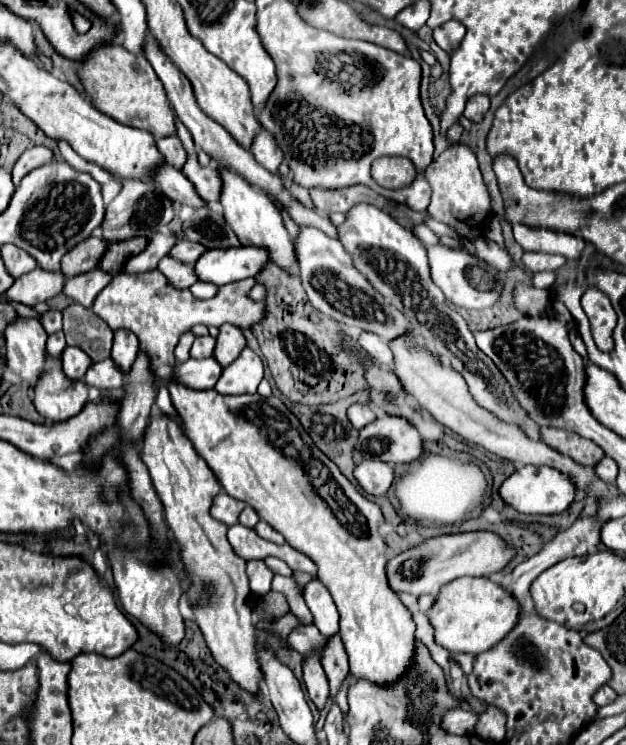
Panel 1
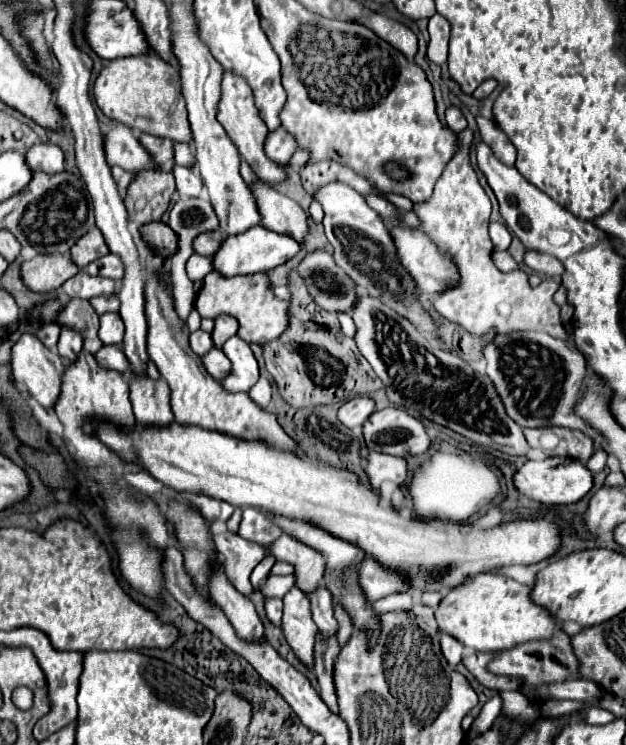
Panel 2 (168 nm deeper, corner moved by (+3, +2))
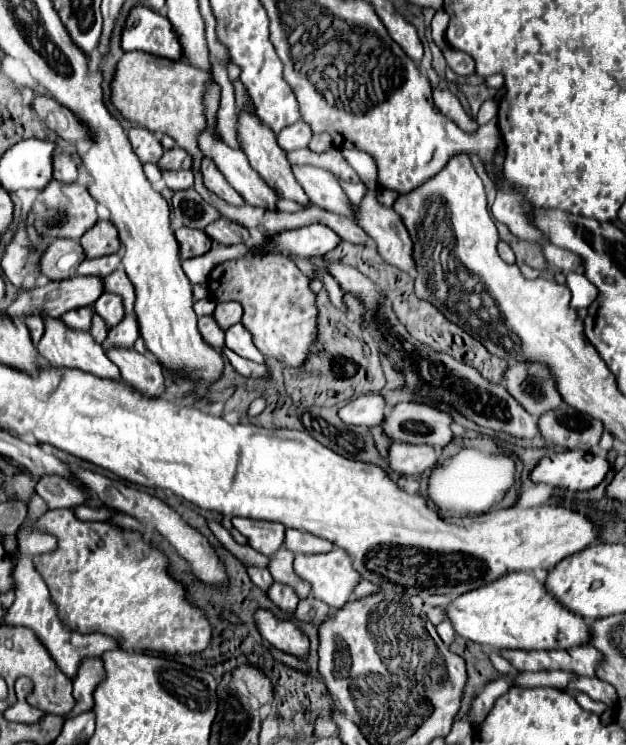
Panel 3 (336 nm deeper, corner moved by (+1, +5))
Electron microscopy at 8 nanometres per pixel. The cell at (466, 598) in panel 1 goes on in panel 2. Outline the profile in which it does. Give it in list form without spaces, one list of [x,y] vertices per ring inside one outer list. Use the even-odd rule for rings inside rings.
[[[481,573],[449,591],[435,611],[441,631],[475,651],[499,653],[525,641],[543,641],[557,631],[557,621],[531,599],[527,585],[499,573]]]

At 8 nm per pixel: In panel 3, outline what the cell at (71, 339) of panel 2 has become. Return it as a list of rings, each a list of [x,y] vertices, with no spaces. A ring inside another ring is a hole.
[[[89,306],[85,308],[77,308],[77,310],[69,310],[67,314],[61,316],[61,320],[69,326],[69,328],[75,328],[75,330],[89,330],[91,328],[91,314],[93,310]]]

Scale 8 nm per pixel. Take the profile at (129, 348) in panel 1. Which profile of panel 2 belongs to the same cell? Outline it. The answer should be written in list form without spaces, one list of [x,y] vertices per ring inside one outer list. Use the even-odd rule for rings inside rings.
[[[103,313],[99,317],[101,321],[101,329],[99,329],[99,339],[105,345],[113,345],[113,343],[123,343],[123,321],[119,317],[119,313]]]

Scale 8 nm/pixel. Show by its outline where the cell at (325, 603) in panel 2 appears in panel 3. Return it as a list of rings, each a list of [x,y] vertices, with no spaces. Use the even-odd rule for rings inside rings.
[[[281,546],[281,550],[277,554],[271,556],[271,564],[269,564],[269,572],[277,582],[289,584],[299,598],[309,598],[311,594],[311,584],[303,582],[295,572],[293,572],[293,554],[289,550],[285,550],[285,546]]]

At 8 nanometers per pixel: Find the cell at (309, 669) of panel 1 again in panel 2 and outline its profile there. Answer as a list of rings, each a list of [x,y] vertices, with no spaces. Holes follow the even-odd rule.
[[[293,587],[285,597],[283,597],[283,619],[281,619],[281,629],[285,633],[287,643],[295,651],[295,655],[307,665],[313,667],[313,643],[315,643],[315,633],[317,625],[311,619],[309,611],[309,599],[301,589]]]

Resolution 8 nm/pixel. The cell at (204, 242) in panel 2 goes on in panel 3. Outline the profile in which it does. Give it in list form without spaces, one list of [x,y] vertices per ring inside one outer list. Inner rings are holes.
[[[219,218],[217,222],[209,224],[205,228],[205,234],[217,242],[217,244],[225,244],[225,246],[231,246],[231,244],[239,244],[239,242],[249,242],[249,232],[245,226],[239,226],[237,222],[231,222],[227,218]]]

